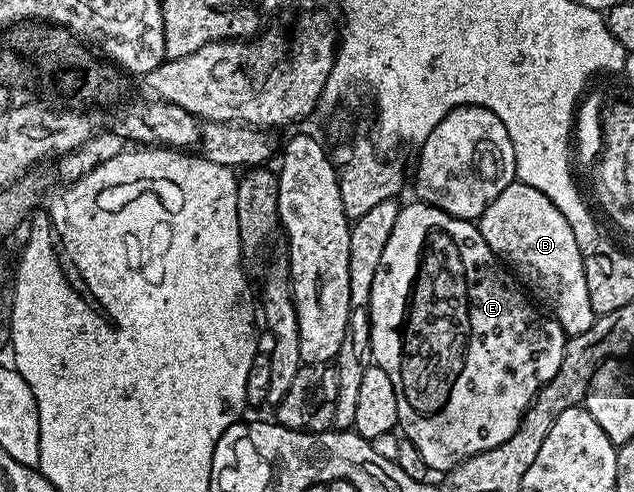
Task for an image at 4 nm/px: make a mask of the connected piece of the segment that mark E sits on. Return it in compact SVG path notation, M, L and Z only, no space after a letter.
M414 200L411 206L403 205L399 209L396 225L392 228L392 236L388 236L388 245L384 247L384 253L380 255L380 264L376 268L376 280L372 280L368 307L370 353L376 365L384 368L384 372L388 372L388 377L392 379L392 388L396 388L396 408L401 433L406 440L411 441L419 449L424 464L431 471L449 472L468 456L504 444L504 440L508 440L508 436L516 432L516 428L522 422L524 412L530 407L538 391L544 384L548 384L548 380L552 380L552 376L556 376L556 368L560 368L560 360L564 360L564 348L568 335L562 331L560 324L553 316L541 318L538 315L539 307L537 305L534 307L533 304L535 305L528 297L527 291L520 285L519 279L494 255L492 248L488 248L484 236L473 221L452 216L438 206L427 206L421 200Z

